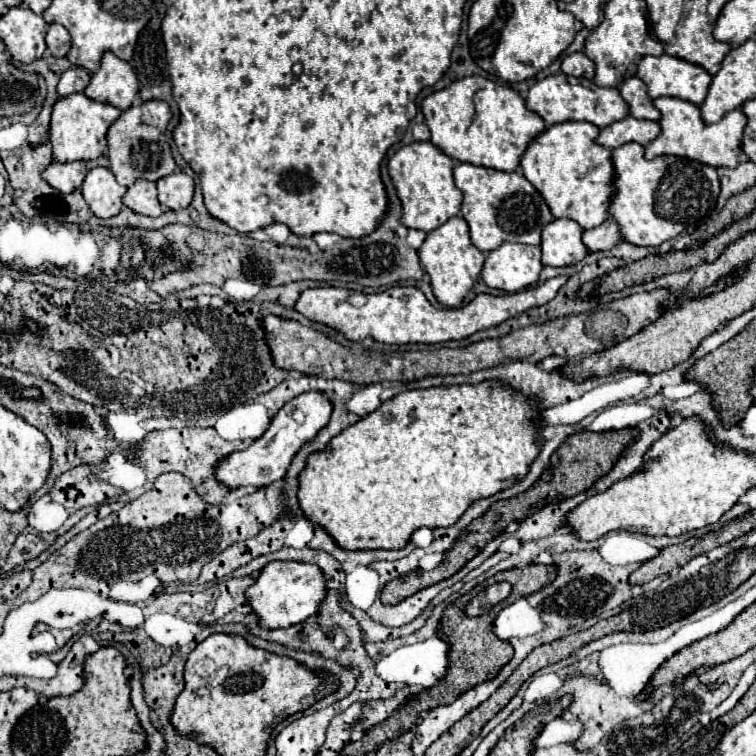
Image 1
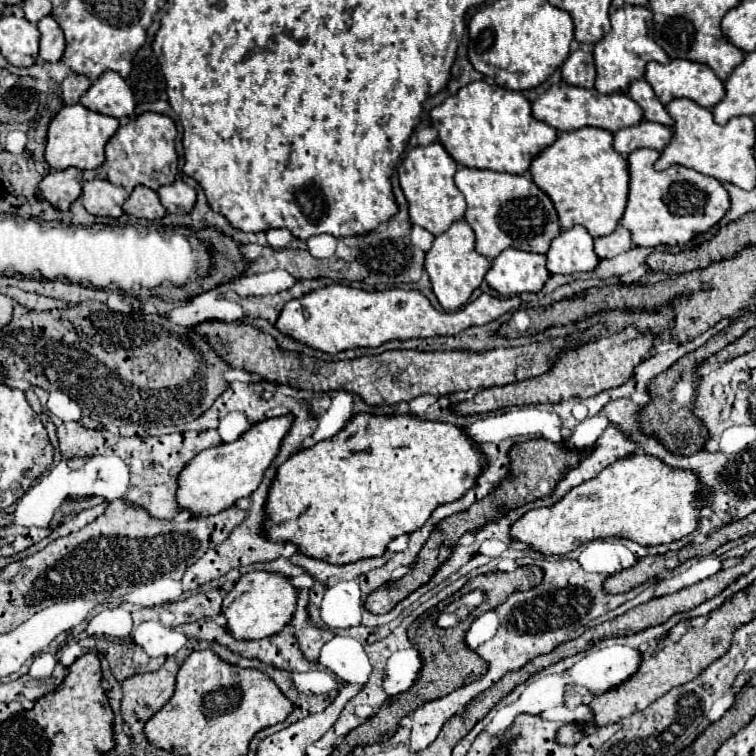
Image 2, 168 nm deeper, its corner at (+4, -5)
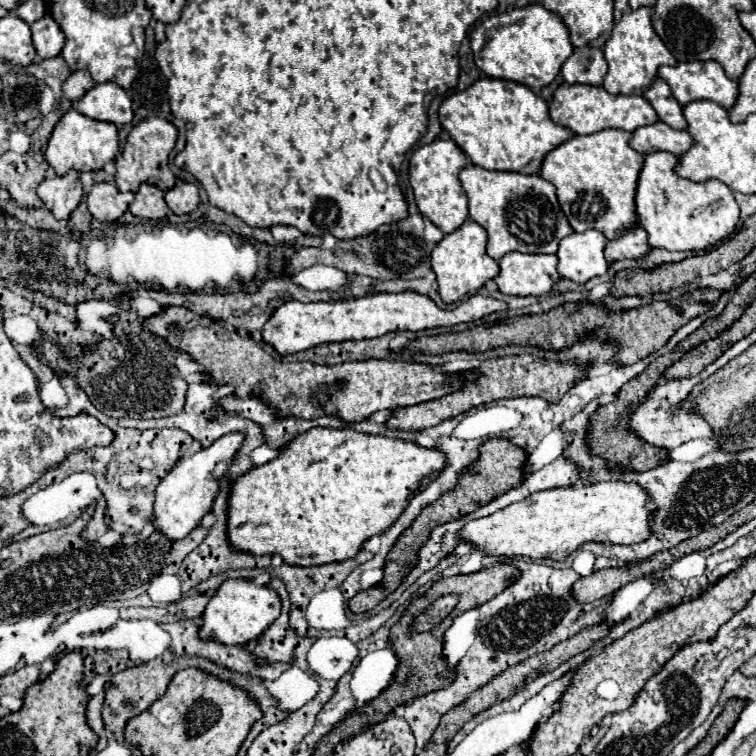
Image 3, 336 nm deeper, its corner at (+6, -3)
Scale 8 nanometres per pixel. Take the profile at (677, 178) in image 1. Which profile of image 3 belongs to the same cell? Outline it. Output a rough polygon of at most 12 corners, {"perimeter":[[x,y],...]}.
{"perimeter":[[644,157],[636,213],[650,247],[706,251],[740,209],[722,181],[674,173],[678,157]]}

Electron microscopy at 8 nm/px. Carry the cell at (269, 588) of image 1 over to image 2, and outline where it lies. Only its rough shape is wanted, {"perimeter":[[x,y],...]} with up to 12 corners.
{"perimeter":[[268,571],[242,575],[222,603],[236,639],[292,621],[298,589]]}

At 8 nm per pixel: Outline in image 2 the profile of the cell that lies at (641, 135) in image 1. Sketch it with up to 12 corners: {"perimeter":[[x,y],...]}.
{"perimeter":[[640,121],[614,133],[620,155],[640,147],[662,151],[670,127]]}

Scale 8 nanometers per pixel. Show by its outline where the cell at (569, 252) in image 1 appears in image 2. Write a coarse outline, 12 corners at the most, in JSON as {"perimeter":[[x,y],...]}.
{"perimeter":[[582,225],[562,229],[546,253],[550,273],[584,273],[598,265]]}

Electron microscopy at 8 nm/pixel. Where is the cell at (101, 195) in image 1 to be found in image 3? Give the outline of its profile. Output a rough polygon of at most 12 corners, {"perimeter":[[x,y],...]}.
{"perimeter":[[96,183],[86,201],[94,219],[112,223],[134,195]]}

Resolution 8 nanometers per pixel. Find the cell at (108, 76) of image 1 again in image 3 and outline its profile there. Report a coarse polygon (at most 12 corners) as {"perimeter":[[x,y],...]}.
{"perimeter":[[110,81],[92,87],[74,109],[96,121],[132,123],[132,101]]}

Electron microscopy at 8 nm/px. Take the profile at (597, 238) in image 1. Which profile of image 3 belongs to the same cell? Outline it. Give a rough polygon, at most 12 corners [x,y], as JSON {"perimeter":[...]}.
{"perimeter":[[640,225],[608,243],[608,263],[642,259],[650,253]]}

